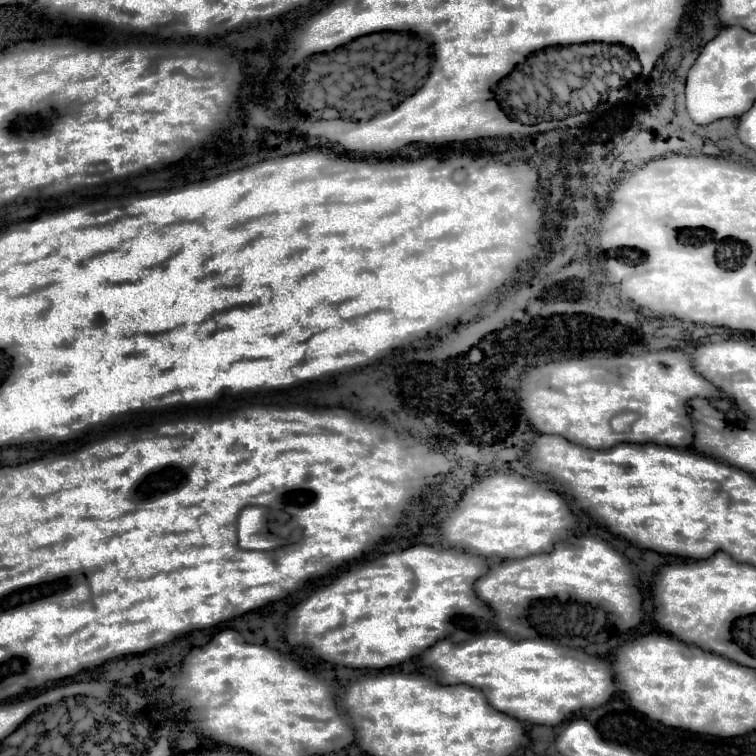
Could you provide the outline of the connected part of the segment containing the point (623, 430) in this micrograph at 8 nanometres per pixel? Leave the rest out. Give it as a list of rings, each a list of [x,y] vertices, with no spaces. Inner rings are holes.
[[[680,349],[652,351],[644,353],[642,357],[614,355],[606,359],[588,357],[546,363],[524,373],[524,383],[520,385],[518,395],[524,415],[538,433],[562,435],[568,441],[590,449],[610,449],[616,443],[656,443],[688,449],[694,441],[694,429],[688,417],[688,401],[696,397],[708,399],[718,411],[726,413],[730,421],[740,417],[740,413],[734,411],[734,401],[728,395],[724,395],[718,387],[714,387],[710,381],[706,381],[700,373],[696,373],[690,355]]]

